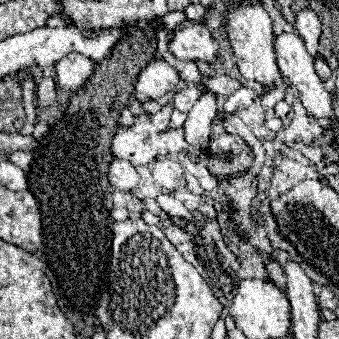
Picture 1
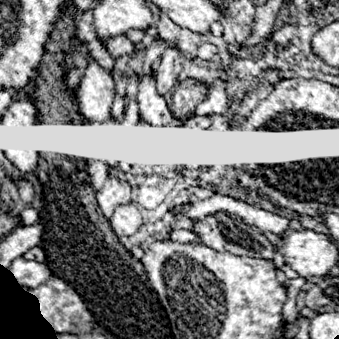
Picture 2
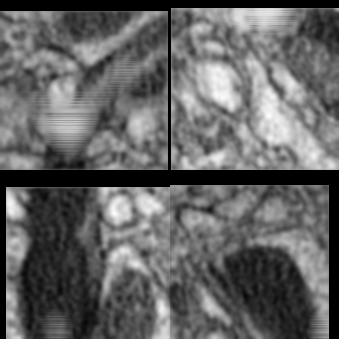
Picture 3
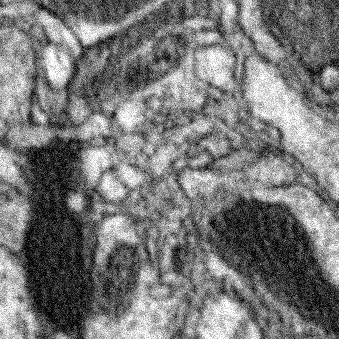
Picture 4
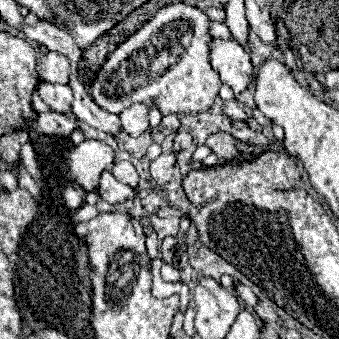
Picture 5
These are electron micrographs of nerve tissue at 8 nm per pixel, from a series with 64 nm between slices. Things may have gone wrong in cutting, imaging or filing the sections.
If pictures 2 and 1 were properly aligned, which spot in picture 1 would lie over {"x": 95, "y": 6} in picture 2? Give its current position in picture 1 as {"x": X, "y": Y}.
{"x": 189, "y": 25}

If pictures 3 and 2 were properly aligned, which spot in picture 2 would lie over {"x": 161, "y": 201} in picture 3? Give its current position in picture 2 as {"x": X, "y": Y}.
{"x": 151, "y": 187}

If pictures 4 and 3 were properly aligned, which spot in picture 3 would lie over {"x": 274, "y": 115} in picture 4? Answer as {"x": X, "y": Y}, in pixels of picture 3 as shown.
{"x": 287, "y": 140}

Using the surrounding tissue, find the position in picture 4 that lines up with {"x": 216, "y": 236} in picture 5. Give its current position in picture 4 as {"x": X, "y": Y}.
{"x": 217, "y": 235}

